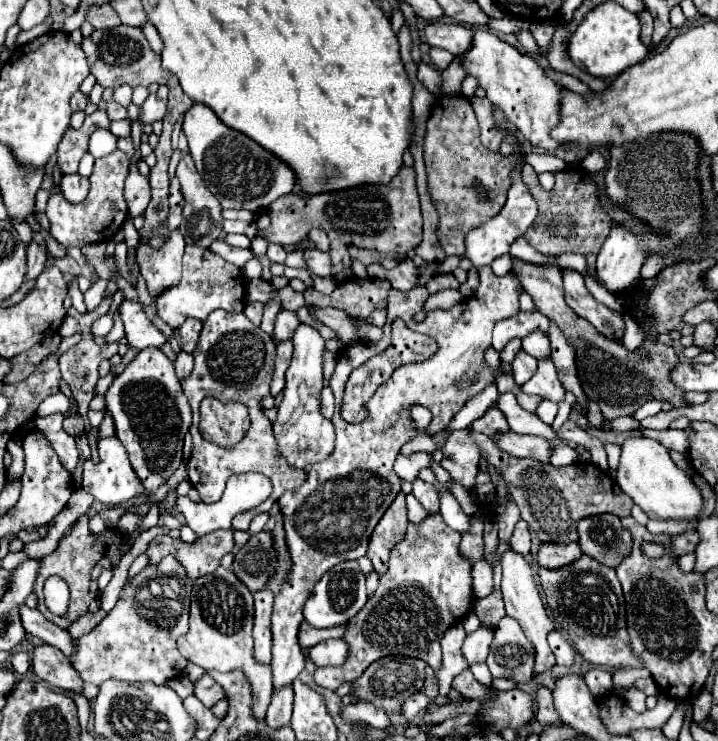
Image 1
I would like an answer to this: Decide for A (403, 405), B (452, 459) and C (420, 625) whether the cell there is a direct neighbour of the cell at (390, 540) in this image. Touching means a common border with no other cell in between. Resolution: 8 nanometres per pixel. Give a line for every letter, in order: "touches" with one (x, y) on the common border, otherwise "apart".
A: touches (378, 522)
B: apart
C: touches (394, 547)

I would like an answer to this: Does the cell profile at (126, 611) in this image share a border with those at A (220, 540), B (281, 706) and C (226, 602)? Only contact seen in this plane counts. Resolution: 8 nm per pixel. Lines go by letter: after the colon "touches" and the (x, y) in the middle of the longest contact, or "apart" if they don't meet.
A: touches (179, 563)
B: apart
C: touches (188, 625)

